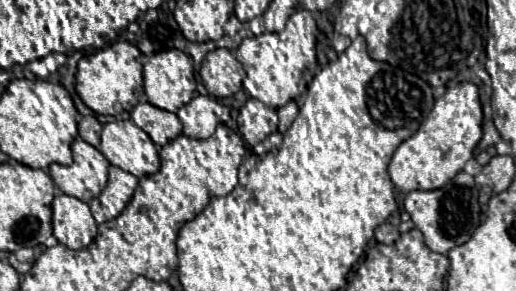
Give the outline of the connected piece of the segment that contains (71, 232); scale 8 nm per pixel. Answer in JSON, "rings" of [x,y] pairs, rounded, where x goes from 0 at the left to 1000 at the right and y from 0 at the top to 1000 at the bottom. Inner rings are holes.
{"rings":[[[112,667],[101,694],[101,729],[105,811],[116,838],[140,859],[159,859],[182,832],[190,777],[167,694],[128,667]]]}

